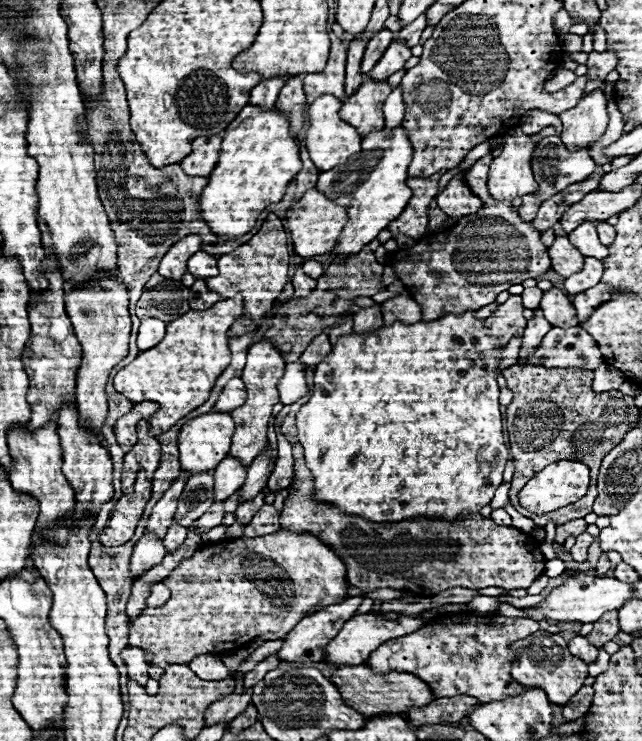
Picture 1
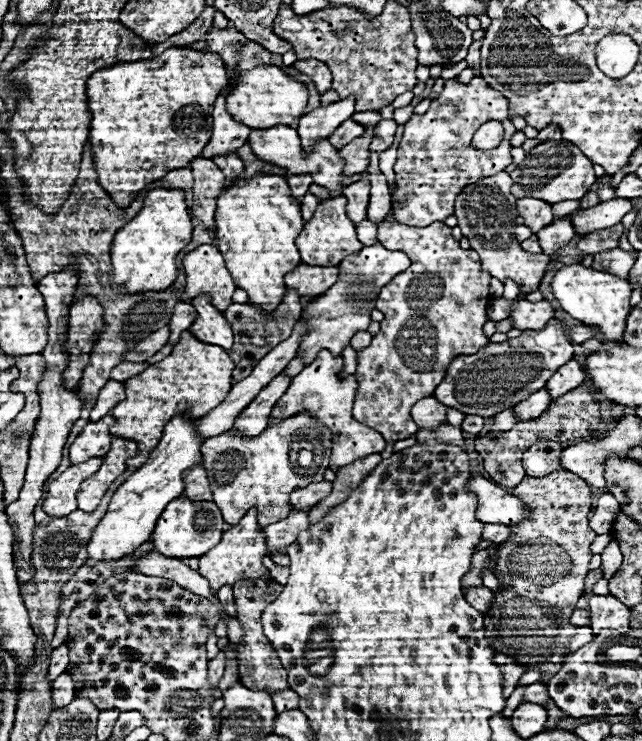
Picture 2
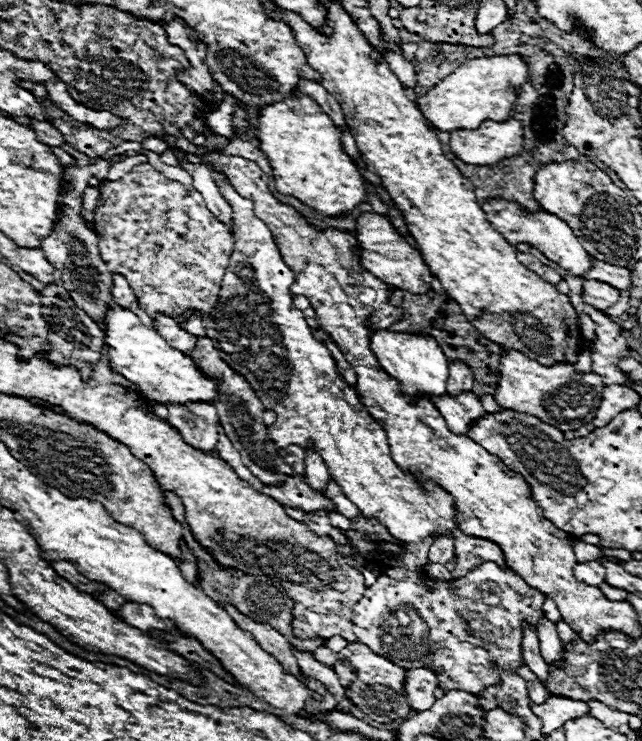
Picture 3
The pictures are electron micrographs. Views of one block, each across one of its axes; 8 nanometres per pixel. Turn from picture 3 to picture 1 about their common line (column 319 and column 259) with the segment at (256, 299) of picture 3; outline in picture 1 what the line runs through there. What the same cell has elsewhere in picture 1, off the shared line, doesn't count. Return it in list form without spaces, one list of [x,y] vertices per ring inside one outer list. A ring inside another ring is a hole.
[[[260,340],[256,344],[250,346],[248,356],[246,356],[246,366],[242,370],[242,380],[246,384],[246,402],[232,410],[232,418],[236,422],[236,432],[234,432],[234,442],[230,448],[230,454],[234,458],[244,460],[244,466],[248,466],[252,462],[252,458],[256,458],[256,454],[262,454],[264,446],[266,446],[266,432],[268,432],[268,422],[272,416],[272,406],[278,400],[278,380],[284,374],[284,358],[280,354],[280,350],[270,342],[270,340]]]

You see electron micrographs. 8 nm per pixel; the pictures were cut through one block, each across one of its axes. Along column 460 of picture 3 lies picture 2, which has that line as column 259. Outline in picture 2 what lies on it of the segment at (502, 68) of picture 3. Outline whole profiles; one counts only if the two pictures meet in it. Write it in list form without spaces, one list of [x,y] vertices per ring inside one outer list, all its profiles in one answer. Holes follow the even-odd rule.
[[[256,66],[254,70],[232,72],[234,86],[226,98],[226,110],[232,118],[246,124],[248,128],[264,130],[278,124],[294,126],[302,116],[308,102],[308,88],[302,82],[288,78],[278,66]]]

